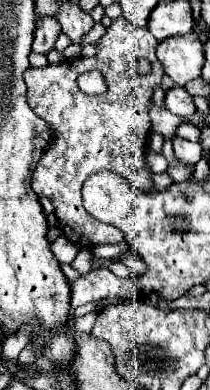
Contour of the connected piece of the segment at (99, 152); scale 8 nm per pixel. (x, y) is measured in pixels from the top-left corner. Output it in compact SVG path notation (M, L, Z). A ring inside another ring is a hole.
M117 17L111 27L107 29L107 33L99 39L99 51L95 57L85 59L85 57L77 57L71 61L65 61L61 65L47 65L41 69L33 69L29 67L25 71L25 83L27 83L27 97L29 97L29 107L49 125L49 129L53 131L53 137L49 141L49 145L45 147L35 171L33 171L33 179L31 179L31 187L37 191L39 197L49 197L55 205L55 215L59 219L59 227L63 231L63 235L73 241L79 243L81 247L95 247L95 245L109 245L109 243L119 243L123 241L123 233L113 227L113 225L105 225L97 219L93 219L81 201L81 187L87 181L89 175L97 173L97 171L113 171L117 175L121 175L133 189L149 189L153 183L147 175L147 171L143 169L143 147L145 147L145 139L149 137L149 129L151 129L151 119L149 119L149 111L151 111L151 97L155 87L161 83L163 79L163 67L159 63L159 59L155 57L155 47L157 41L151 35L149 29L141 29L135 27L133 23L127 23L127 19ZM145 57L151 61L151 75L149 77L139 77L137 75L137 59ZM97 69L101 71L105 77L109 77L109 89L103 95L85 95L79 87L77 87L77 77L85 71Z

